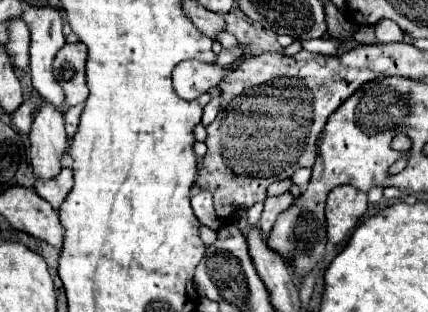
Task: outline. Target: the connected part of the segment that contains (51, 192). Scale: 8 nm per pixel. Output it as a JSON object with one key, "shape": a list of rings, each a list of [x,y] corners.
{"shape":[[[61,168],[61,172],[51,178],[51,180],[41,180],[41,178],[35,178],[35,186],[33,190],[45,198],[55,210],[61,206],[61,202],[65,200],[65,196],[69,194],[73,186],[73,174],[71,174],[71,168]]]}

